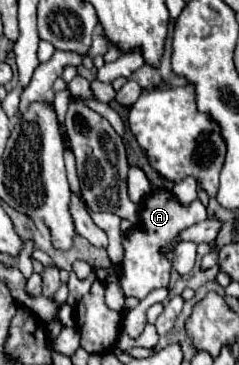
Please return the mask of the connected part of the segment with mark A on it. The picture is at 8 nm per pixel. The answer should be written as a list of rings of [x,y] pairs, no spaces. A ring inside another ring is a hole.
[[[155,188],[151,194],[145,196],[143,202],[139,202],[139,222],[125,234],[123,238],[123,260],[119,264],[121,272],[121,288],[125,296],[145,298],[151,290],[167,286],[173,262],[167,260],[165,248],[173,248],[181,242],[179,230],[185,230],[187,226],[193,226],[197,222],[203,222],[207,218],[207,208],[201,204],[201,200],[195,200],[187,206],[183,206],[169,190]]]

